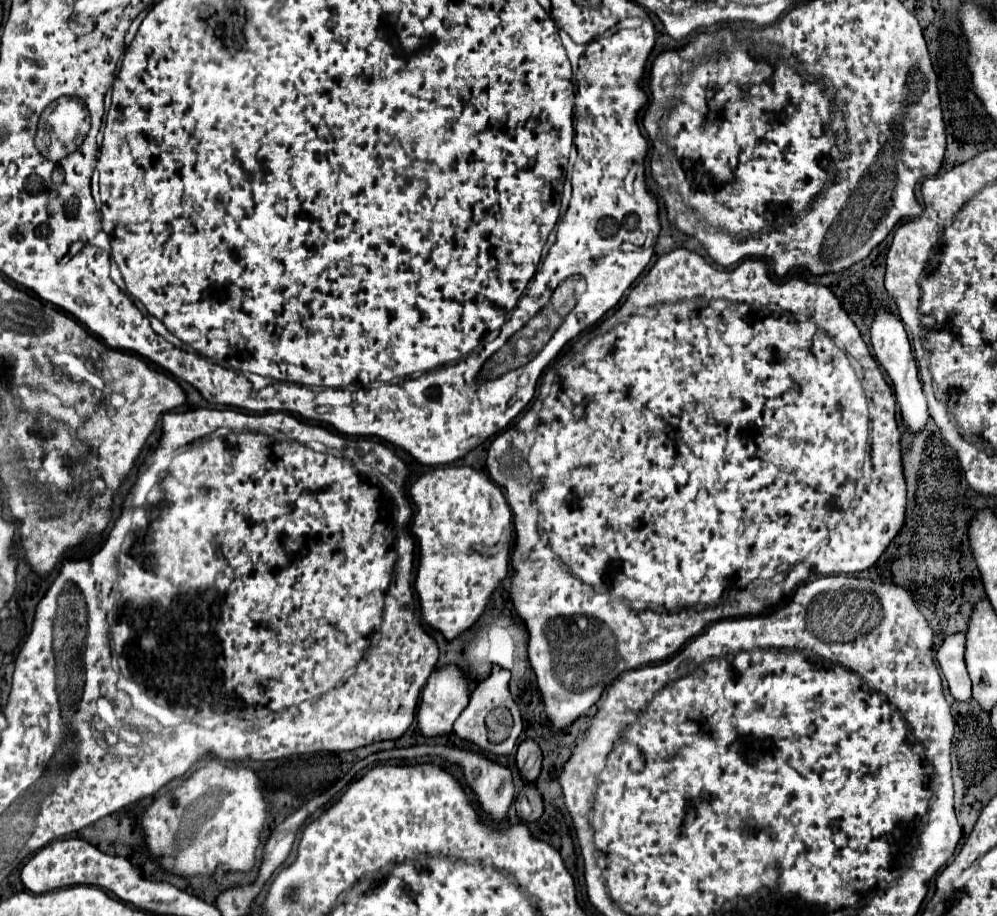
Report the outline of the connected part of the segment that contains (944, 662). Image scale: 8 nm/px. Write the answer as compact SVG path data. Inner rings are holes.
M954 633L946 637L936 653L936 659L942 667L952 695L958 701L968 701L972 695L972 681L964 663L964 633Z

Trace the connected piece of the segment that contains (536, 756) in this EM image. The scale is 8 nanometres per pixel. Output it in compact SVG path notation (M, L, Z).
M526 739L520 743L516 753L516 763L526 781L536 781L542 769L542 749L534 739Z

